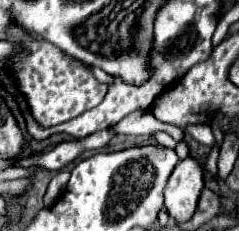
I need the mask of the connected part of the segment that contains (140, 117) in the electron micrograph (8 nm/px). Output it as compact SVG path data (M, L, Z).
M137 110L137 112L131 112L129 116L125 116L117 126L115 126L115 132L119 134L155 134L155 132L167 132L171 138L175 138L177 142L185 142L185 136L183 136L183 130L177 128L177 126L171 126L171 124L163 124L159 120L153 118L153 114L149 110Z

